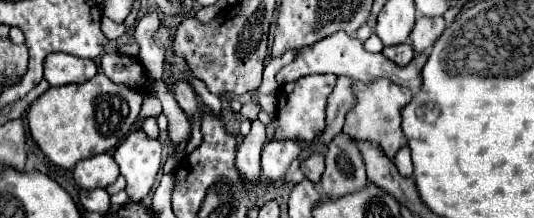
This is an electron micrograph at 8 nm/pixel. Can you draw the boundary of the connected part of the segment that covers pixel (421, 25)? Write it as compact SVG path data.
M419 17L409 35L409 43L415 49L415 53L423 53L425 49L429 49L433 41L437 41L437 37L443 33L443 29L443 17Z

